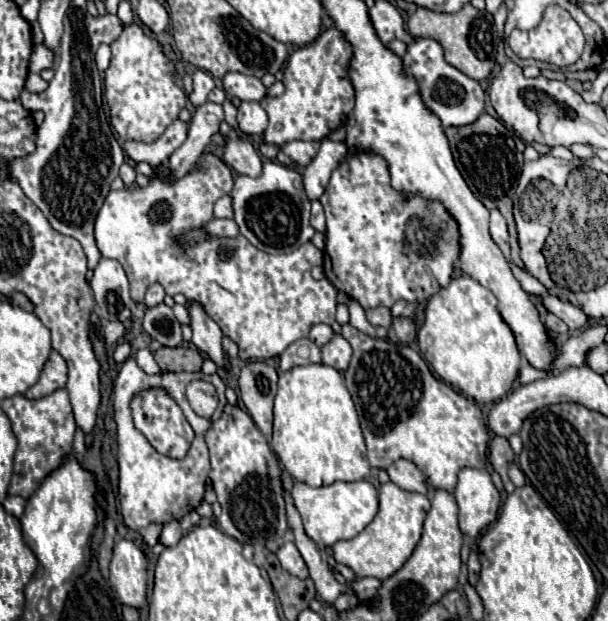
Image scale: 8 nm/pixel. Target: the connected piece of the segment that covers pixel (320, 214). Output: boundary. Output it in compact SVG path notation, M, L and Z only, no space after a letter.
M320 201L312 203L312 219L310 219L310 223L312 223L312 227L316 231L320 231L320 233L326 231L326 219L324 219L324 211L322 211Z

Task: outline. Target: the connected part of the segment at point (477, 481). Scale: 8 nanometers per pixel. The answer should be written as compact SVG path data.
M460 469L454 497L460 507L458 519L464 535L476 537L482 529L496 521L500 493L486 469Z

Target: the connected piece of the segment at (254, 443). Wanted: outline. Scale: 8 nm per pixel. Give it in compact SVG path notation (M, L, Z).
M226 405L222 417L204 433L204 439L210 449L210 479L222 505L222 515L218 517L220 529L240 543L252 545L264 545L268 539L278 541L284 537L290 527L284 505L282 467L250 415L240 407Z

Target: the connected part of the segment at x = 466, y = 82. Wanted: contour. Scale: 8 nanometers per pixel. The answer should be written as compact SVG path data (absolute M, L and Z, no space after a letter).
M416 37L412 43L408 43L406 55L402 57L402 67L404 67L404 73L408 73L416 79L422 103L426 105L428 111L432 111L442 121L442 127L470 125L484 111L486 93L482 91L480 83L466 77L456 67L452 67L444 59L444 49L436 39Z

